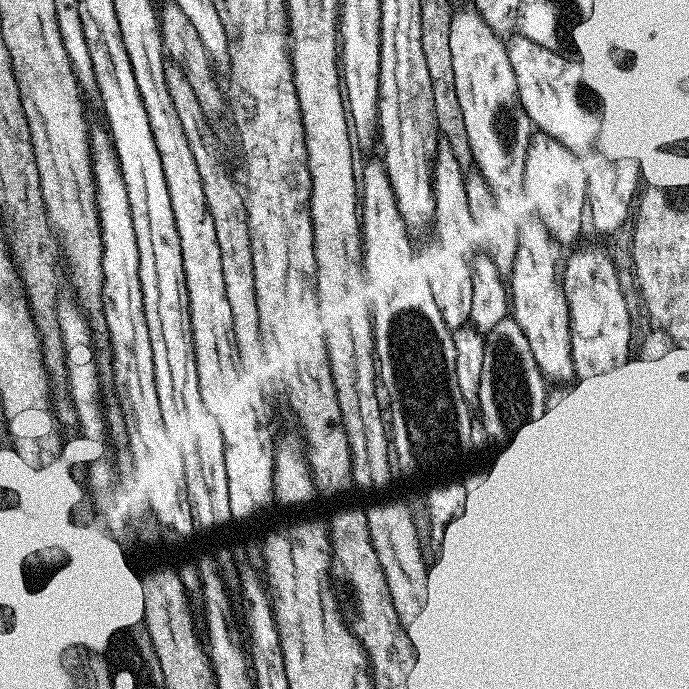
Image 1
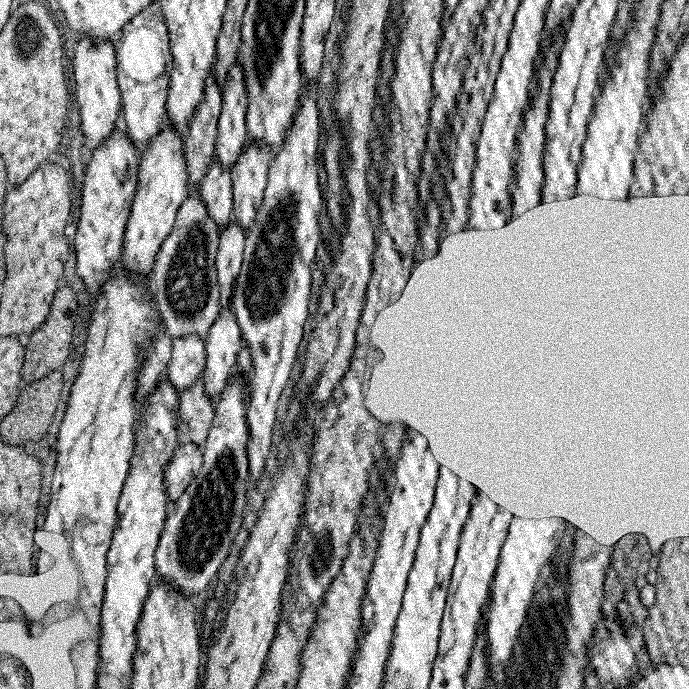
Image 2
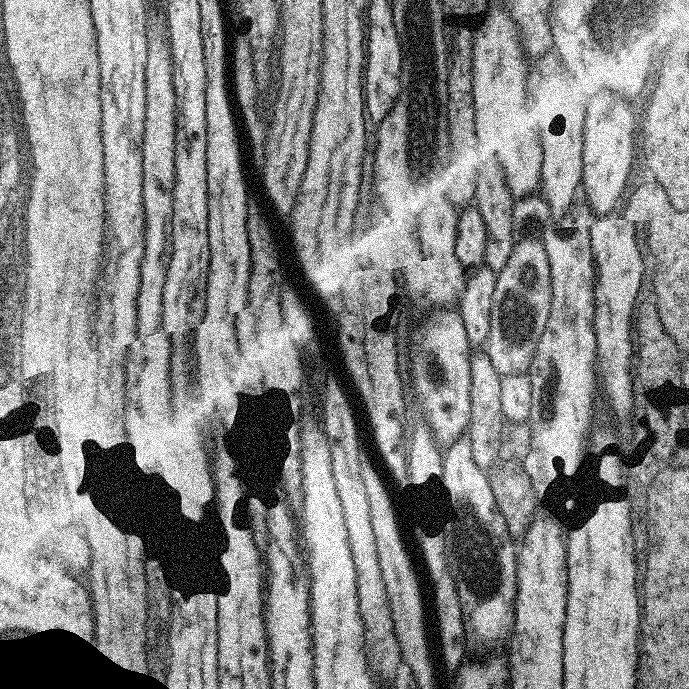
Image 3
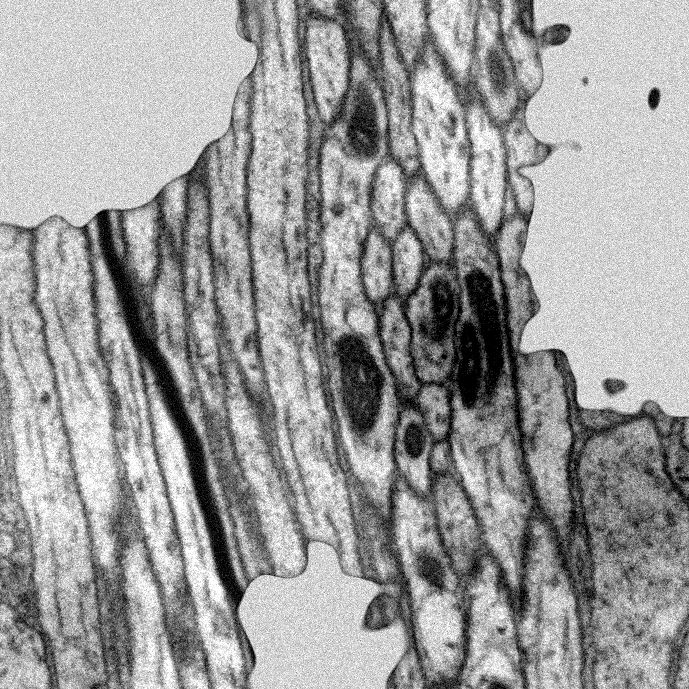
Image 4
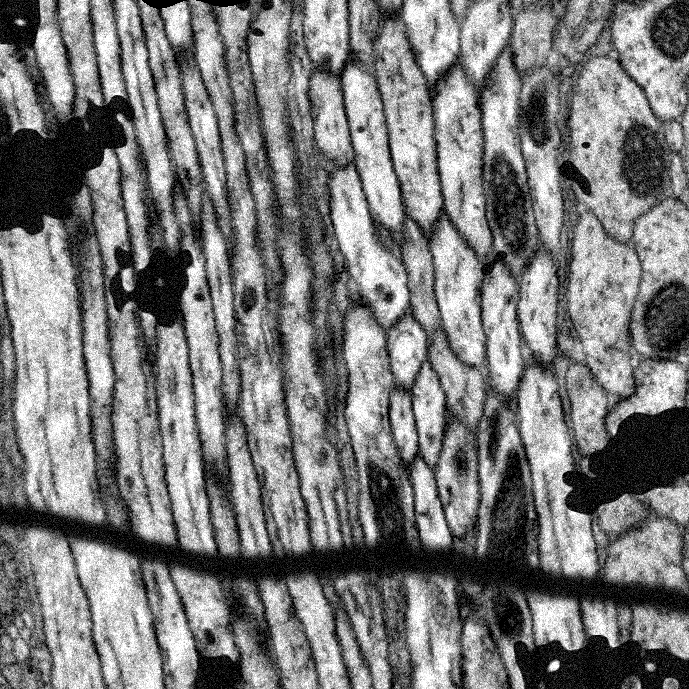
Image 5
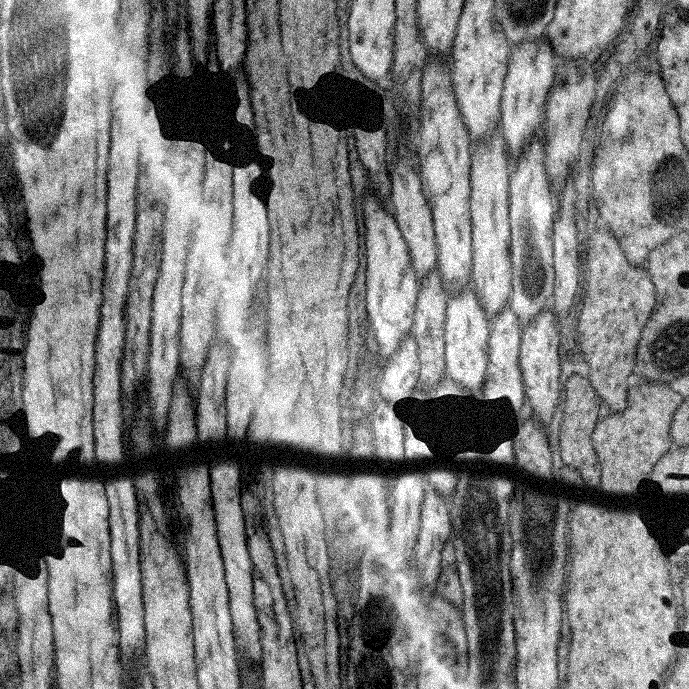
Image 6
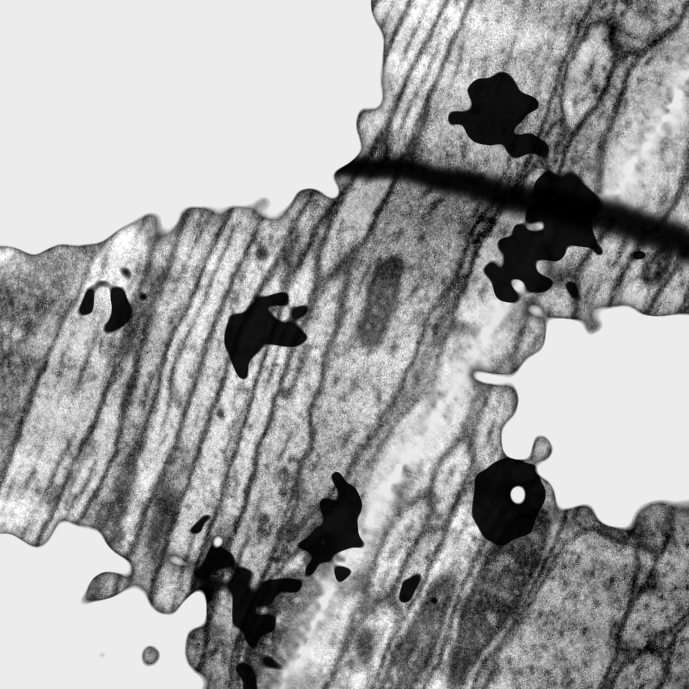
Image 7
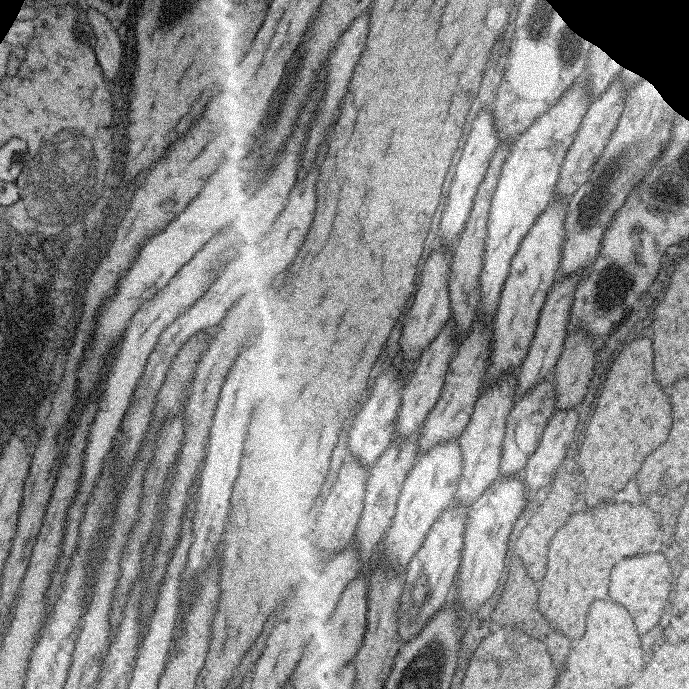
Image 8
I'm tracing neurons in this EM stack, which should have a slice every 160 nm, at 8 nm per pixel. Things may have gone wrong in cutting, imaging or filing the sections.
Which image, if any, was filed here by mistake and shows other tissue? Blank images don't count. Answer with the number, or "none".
none

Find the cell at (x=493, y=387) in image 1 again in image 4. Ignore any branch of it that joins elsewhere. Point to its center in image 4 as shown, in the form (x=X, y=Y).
(x=431, y=308)

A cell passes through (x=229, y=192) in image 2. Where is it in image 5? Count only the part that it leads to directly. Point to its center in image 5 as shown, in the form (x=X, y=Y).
(x=428, y=402)

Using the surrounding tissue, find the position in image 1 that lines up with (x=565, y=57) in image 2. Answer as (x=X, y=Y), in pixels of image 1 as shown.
(x=113, y=150)

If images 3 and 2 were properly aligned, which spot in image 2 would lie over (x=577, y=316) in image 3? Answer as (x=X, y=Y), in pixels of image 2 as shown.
(x=135, y=299)

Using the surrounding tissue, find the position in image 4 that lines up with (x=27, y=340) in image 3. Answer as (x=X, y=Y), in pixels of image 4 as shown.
(x=0, y=368)

